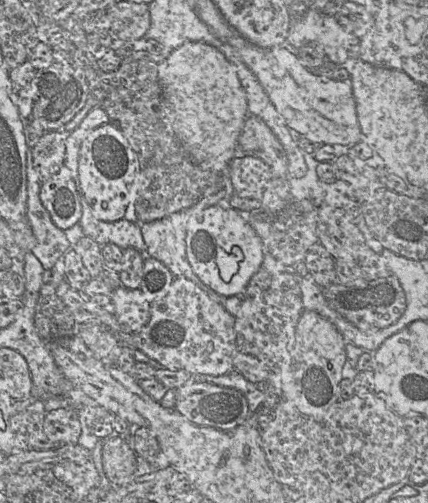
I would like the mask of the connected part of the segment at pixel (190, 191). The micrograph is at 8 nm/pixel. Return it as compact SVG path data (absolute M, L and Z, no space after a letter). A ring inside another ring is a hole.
M67 18L64 21L56 23L65 31L65 35L67 35L71 63L77 69L83 71L90 95L98 100L99 107L119 127L138 157L140 165L140 188L139 196L135 202L138 223L153 222L175 212L187 209L201 200L216 194L221 189L225 189L225 197L229 197L230 202L230 198L235 193L257 192L264 188L269 180L272 179L271 168L264 161L252 155L239 153L264 151L270 156L271 161L274 162L278 151L283 150L282 145L272 130L260 118L253 115L248 114L245 119L242 132L238 139L238 153L227 168L221 169L220 171L203 170L188 156L179 141L162 121L162 92L158 80L158 69L173 50L166 50L163 47L163 52L160 54L150 54L146 50L135 51L123 58L121 65L116 71L105 72L99 67L97 58L89 49L87 33L82 27L82 20Z

